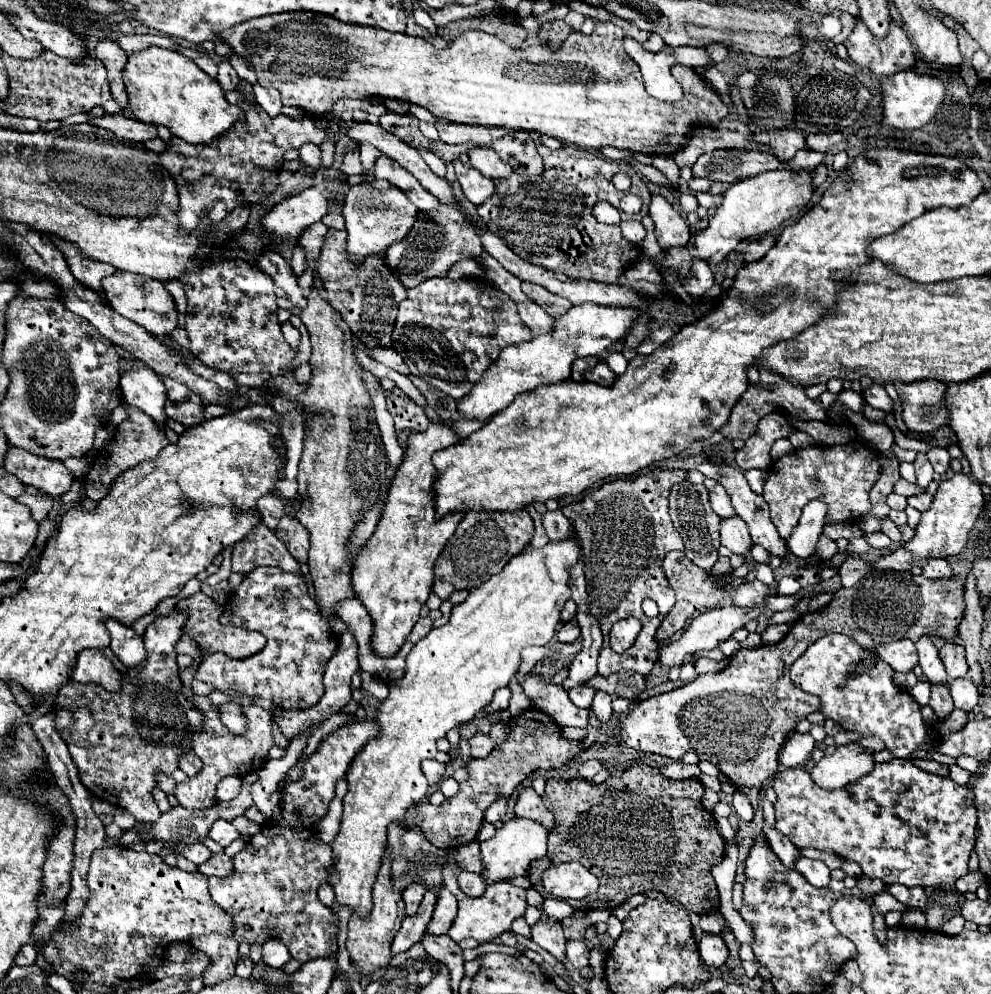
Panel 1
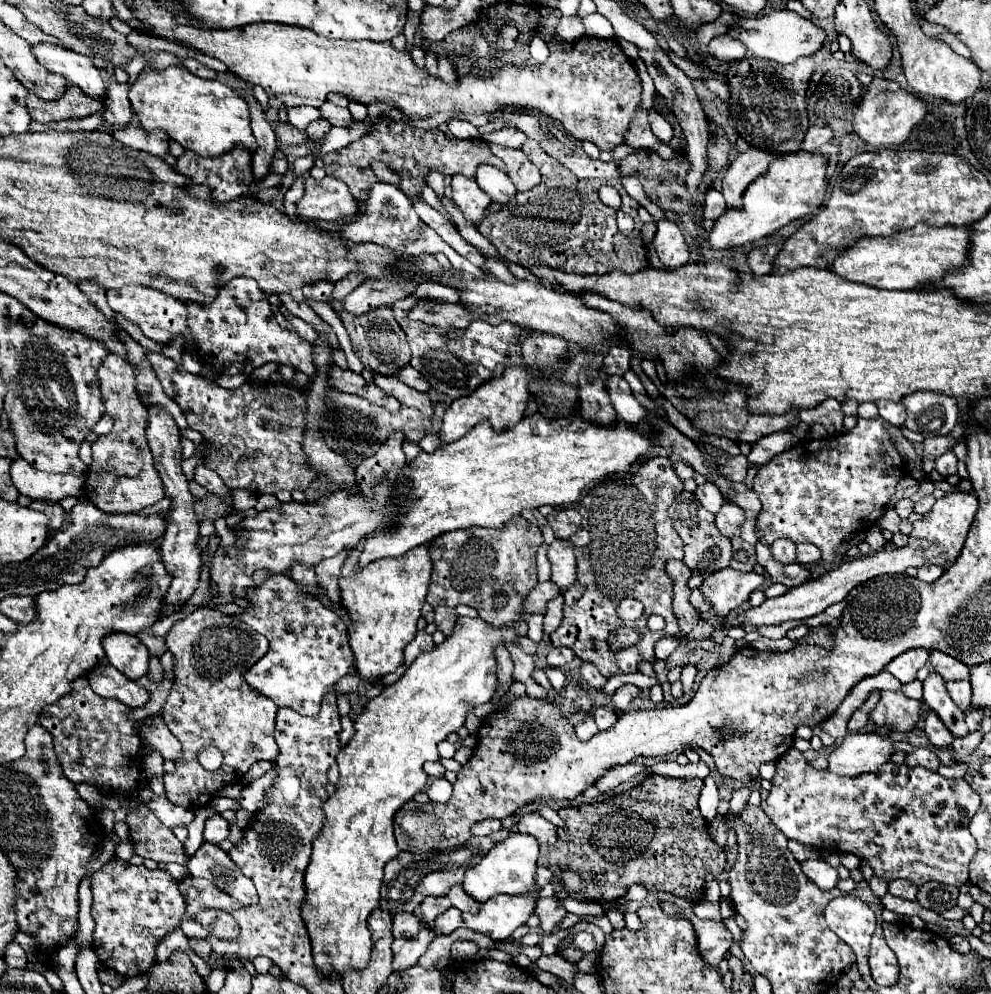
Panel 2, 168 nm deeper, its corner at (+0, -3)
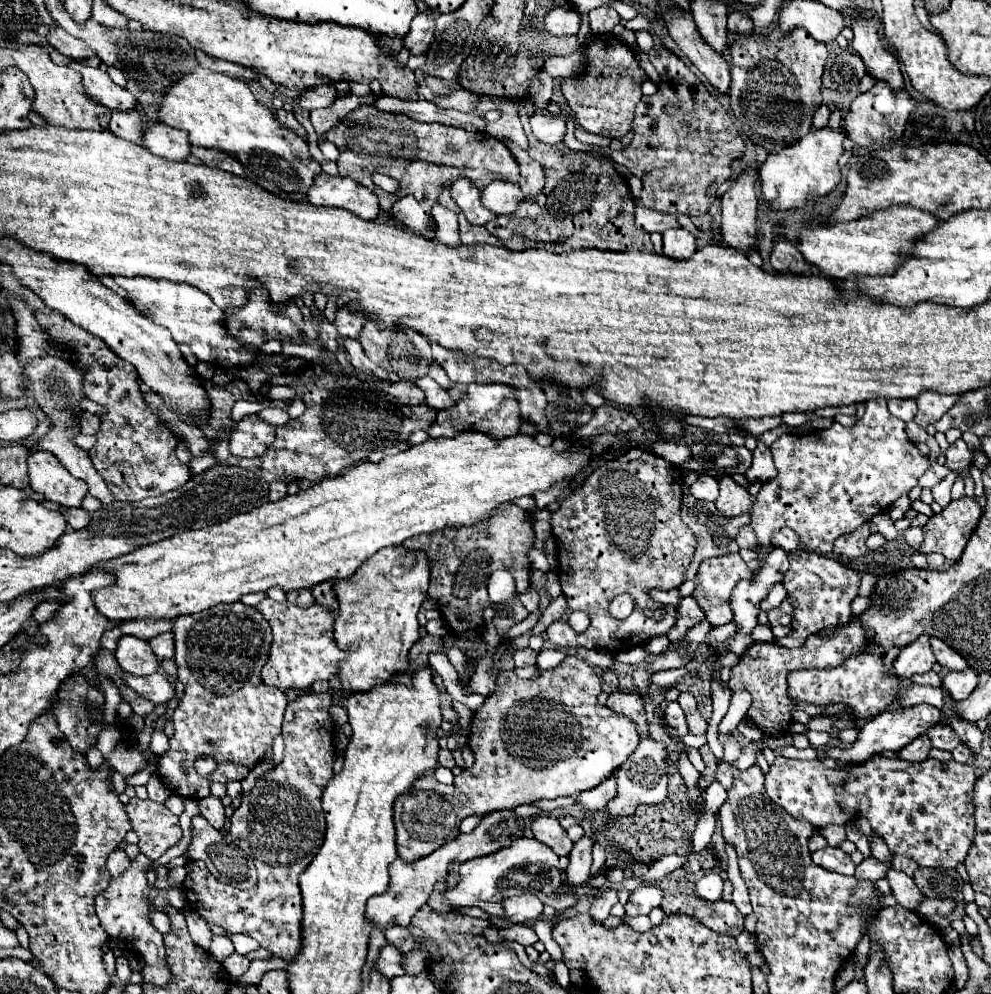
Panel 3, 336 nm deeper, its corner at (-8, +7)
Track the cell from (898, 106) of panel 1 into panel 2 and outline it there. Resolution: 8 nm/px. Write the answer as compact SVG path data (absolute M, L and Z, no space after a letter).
M874 77L872 83L866 89L866 95L858 103L854 111L854 133L868 145L874 147L892 147L892 145L902 145L912 127L922 121L926 115L926 103L914 97L912 93L906 93L900 89L896 81L884 79L884 77Z

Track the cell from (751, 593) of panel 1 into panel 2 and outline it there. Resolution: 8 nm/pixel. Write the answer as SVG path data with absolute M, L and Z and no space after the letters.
M726 567L722 571L708 575L702 581L700 591L704 599L712 605L714 613L718 617L726 617L730 611L742 607L748 601L750 593L758 589L762 583L764 583L762 575L756 575L752 571L744 573Z

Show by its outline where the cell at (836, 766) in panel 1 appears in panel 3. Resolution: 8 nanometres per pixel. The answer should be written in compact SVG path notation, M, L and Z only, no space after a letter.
M916 705L914 709L896 707L892 711L882 711L876 717L868 719L864 723L864 727L860 729L858 739L850 747L846 747L846 749L844 747L826 747L824 751L828 753L828 757L834 757L840 763L862 763L882 751L900 751L910 741L914 741L918 735L924 735L926 729L936 725L940 719L942 719L942 711L938 707L930 707L930 705Z

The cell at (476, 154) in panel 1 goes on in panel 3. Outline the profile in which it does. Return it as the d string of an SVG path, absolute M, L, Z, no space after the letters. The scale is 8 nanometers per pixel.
M494 179L484 191L482 191L482 203L494 211L496 215L504 215L504 213L514 213L516 205L524 199L520 185L518 183L510 183L510 181L502 181L502 179Z

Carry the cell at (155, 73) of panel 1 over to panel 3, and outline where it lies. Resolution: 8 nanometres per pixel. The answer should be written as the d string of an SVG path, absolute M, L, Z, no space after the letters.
M204 67L186 73L180 81L168 87L162 97L158 121L188 131L192 145L232 151L244 165L248 179L282 199L304 201L314 183L314 175L322 171L310 155L308 143L284 127L268 107L260 105L246 81Z

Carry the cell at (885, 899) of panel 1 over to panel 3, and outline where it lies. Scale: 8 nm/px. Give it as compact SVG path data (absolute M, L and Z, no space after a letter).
M874 835L874 839L872 839L872 843L870 843L870 849L872 849L874 859L884 861L884 863L890 863L890 861L892 861L892 853L886 849L886 845L884 845L876 835Z

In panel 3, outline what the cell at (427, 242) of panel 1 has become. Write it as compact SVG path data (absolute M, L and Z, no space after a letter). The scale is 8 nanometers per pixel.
M352 303L336 311L336 321L334 321L334 325L338 327L340 337L354 337L354 339L356 339L356 337L358 337L358 331L362 329L364 323L366 323L364 313L362 313L358 307L354 309Z

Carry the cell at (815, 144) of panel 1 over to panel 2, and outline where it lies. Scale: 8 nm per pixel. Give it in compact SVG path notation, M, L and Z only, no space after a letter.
M812 125L812 127L806 131L802 149L804 149L804 151L816 151L816 149L818 149L820 145L824 145L830 137L832 137L832 129L830 129L828 125L824 125L824 127Z

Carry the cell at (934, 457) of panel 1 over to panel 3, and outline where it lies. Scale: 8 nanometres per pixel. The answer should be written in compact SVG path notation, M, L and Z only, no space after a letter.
M962 439L952 443L950 449L946 451L946 465L960 475L968 475L970 463L972 463L972 453L968 451L966 443Z

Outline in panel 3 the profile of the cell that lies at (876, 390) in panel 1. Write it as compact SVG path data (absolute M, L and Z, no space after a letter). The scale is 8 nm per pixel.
M890 399L888 401L888 409L894 417L902 419L902 421L912 421L914 413L916 413L916 401L914 399Z

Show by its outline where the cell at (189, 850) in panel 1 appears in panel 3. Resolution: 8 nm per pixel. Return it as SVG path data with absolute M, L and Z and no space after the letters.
M134 797L126 805L126 813L130 817L132 831L138 835L140 853L152 861L156 861L182 839L178 817L162 803Z

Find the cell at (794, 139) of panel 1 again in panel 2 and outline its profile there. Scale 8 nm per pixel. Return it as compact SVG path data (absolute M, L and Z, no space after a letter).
M750 147L744 153L738 153L734 165L730 163L722 179L722 193L728 209L742 209L742 193L758 175L766 173L768 165L774 159L778 159L778 155L768 151L758 151L756 147Z

